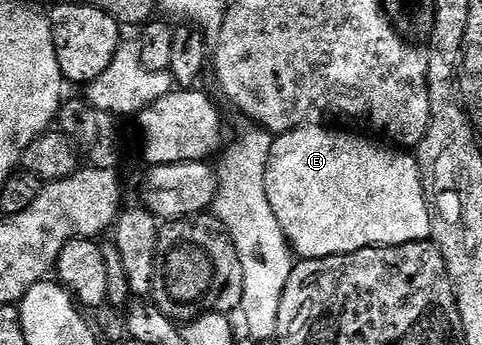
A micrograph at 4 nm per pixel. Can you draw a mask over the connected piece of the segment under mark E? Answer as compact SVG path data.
M325 126L297 127L277 136L272 145L272 153L268 157L266 192L268 193L268 205L272 205L272 213L276 213L276 221L280 221L280 229L284 229L286 242L290 244L295 256L302 259L323 259L333 255L356 253L360 249L369 247L395 247L405 243L421 243L431 238L430 204L426 194L426 184L422 182L422 171L418 168L417 158L405 150L391 149L362 133L347 133L342 129L331 129L329 126Z

